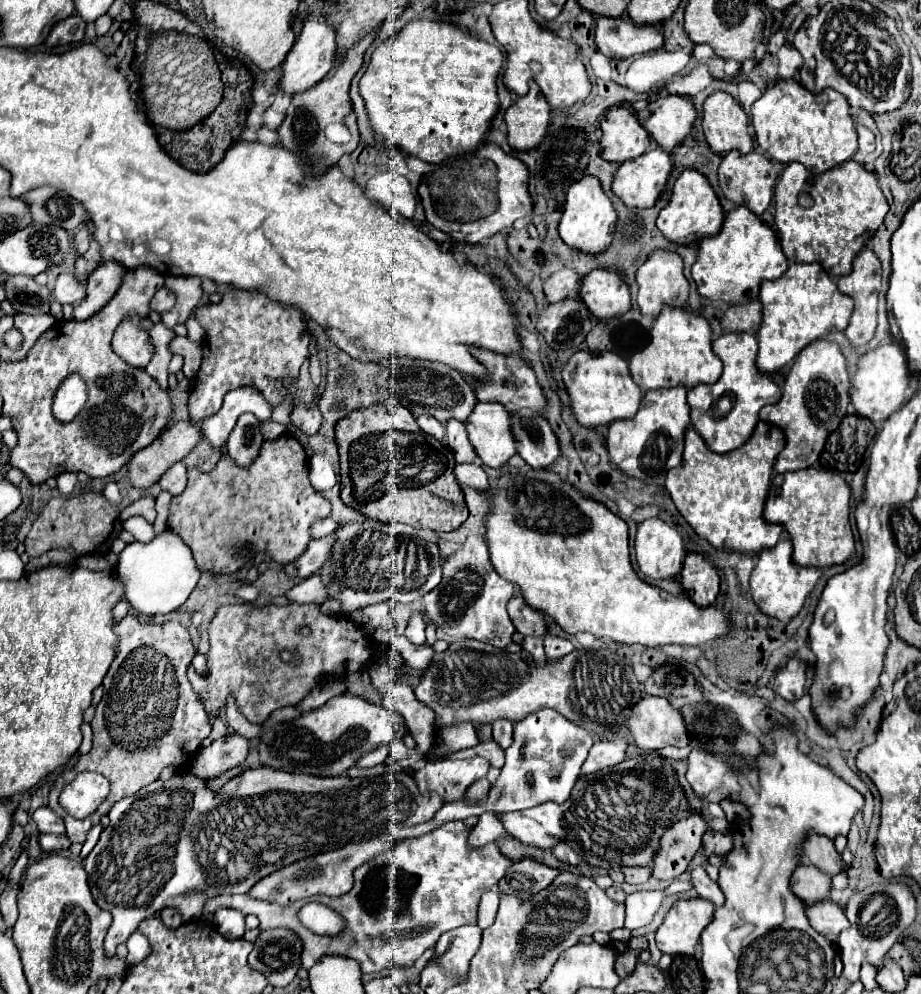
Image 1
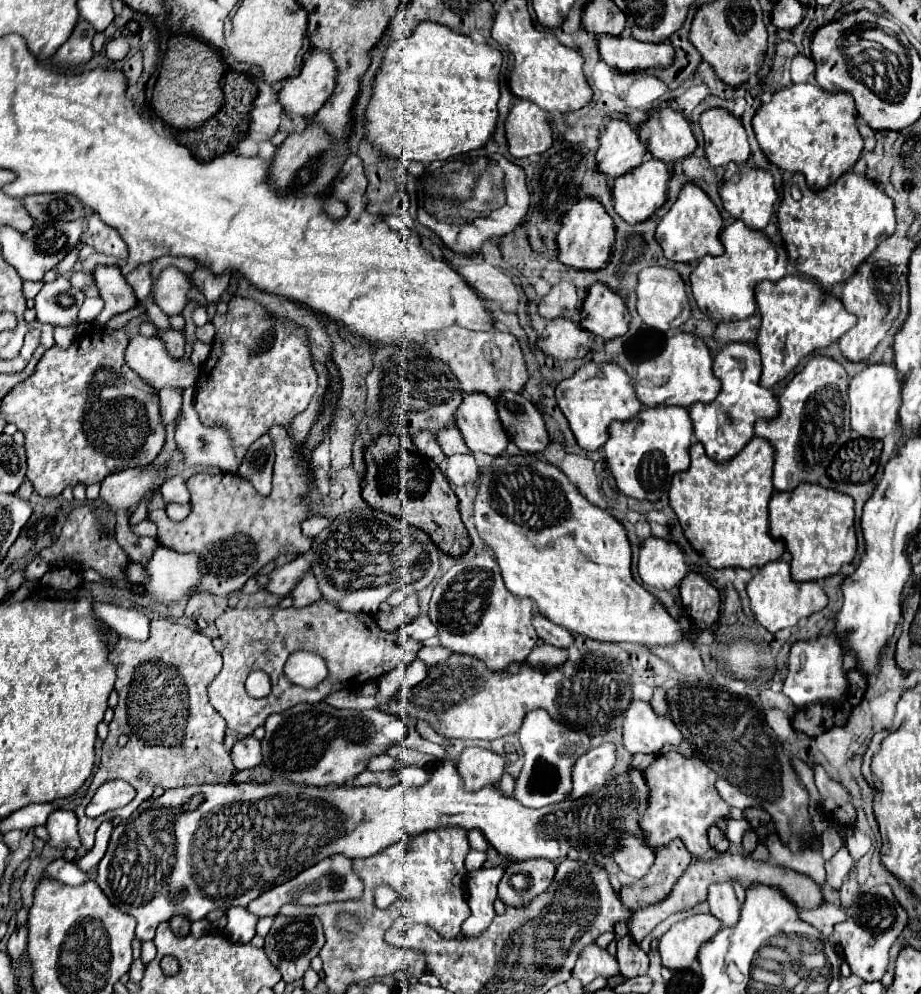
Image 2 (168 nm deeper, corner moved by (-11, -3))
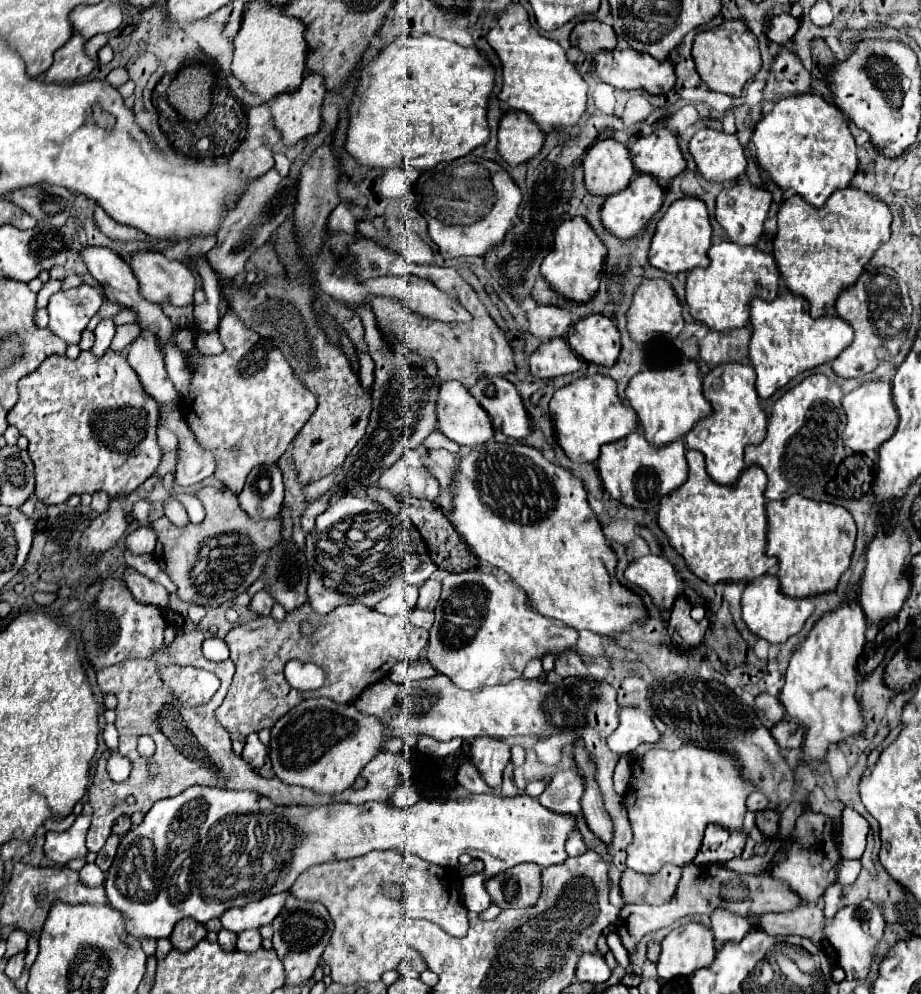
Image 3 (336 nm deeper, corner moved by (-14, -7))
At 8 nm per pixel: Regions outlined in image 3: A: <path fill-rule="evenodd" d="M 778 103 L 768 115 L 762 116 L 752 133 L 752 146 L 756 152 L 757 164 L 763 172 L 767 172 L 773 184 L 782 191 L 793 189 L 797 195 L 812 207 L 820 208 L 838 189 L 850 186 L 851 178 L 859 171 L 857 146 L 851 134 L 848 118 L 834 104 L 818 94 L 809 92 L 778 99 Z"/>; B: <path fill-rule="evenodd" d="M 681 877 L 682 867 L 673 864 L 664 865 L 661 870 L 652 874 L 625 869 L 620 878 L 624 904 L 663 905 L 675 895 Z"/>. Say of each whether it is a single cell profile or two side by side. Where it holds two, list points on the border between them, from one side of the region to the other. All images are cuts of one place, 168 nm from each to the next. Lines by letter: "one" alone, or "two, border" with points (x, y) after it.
A: one
B: one

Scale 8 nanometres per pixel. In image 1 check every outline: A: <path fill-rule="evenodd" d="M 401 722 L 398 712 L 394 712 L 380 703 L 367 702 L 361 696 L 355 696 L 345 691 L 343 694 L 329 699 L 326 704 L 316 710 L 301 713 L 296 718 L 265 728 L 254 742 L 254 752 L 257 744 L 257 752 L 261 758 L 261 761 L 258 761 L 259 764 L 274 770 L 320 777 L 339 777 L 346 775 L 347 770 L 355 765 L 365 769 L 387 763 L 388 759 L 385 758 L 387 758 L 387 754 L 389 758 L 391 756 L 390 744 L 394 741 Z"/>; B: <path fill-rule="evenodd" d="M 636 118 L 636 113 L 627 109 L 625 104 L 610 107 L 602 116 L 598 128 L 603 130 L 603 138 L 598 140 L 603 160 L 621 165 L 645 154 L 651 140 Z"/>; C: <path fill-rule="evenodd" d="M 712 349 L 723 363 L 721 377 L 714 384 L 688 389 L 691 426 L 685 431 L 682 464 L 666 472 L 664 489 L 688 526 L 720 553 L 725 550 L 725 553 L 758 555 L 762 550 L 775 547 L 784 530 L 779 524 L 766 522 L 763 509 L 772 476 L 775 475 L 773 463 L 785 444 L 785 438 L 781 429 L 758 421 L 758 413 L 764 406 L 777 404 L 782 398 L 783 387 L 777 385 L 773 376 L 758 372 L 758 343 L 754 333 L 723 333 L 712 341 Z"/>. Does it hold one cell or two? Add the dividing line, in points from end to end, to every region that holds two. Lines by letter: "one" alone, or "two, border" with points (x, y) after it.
A: two, border (389, 745), (384, 744), (369, 751), (356, 764)
B: one
C: two, border (758, 421), (748, 438), (739, 447), (724, 453), (712, 451), (691, 425)

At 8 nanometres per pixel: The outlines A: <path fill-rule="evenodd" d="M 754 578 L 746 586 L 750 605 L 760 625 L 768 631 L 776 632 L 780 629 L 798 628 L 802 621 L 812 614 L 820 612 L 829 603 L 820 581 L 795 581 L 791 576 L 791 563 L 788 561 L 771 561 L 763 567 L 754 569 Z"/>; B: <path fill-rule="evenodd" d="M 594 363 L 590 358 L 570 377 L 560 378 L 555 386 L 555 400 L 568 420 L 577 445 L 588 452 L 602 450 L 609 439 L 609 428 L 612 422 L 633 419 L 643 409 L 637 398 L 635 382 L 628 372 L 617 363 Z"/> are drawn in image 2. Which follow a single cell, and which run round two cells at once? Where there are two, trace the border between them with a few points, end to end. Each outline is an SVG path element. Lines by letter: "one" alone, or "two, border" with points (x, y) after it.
A: one
B: one

